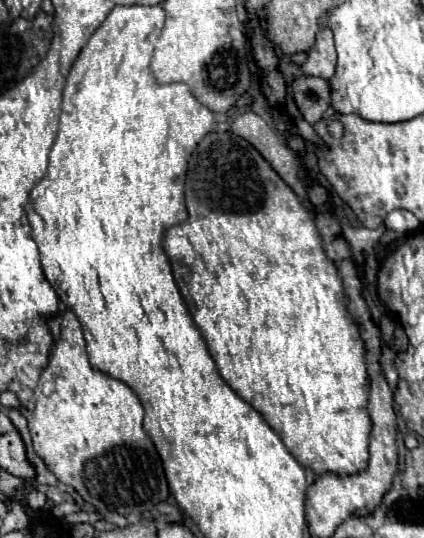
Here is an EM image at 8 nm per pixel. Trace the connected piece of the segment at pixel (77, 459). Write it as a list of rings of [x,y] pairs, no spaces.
[[[72,311],[62,315],[62,335],[56,341],[48,367],[40,375],[34,395],[36,407],[28,421],[34,451],[40,459],[44,459],[46,467],[56,475],[56,479],[74,487],[86,503],[94,505],[98,511],[106,509],[128,517],[138,513],[140,505],[148,507],[148,503],[158,497],[160,489],[168,487],[156,447],[142,429],[142,403],[128,385],[90,367],[82,327]]]

